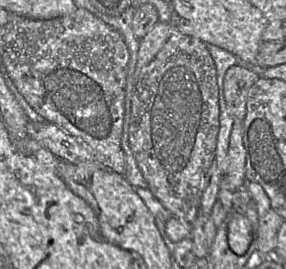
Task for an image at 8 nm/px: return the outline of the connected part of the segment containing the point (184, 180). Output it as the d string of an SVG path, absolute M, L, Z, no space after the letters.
M173 28L163 48L137 79L128 131L130 148L148 188L173 217L191 221L198 214L202 193L209 181L209 169L215 160L219 129L217 70L207 44Z

